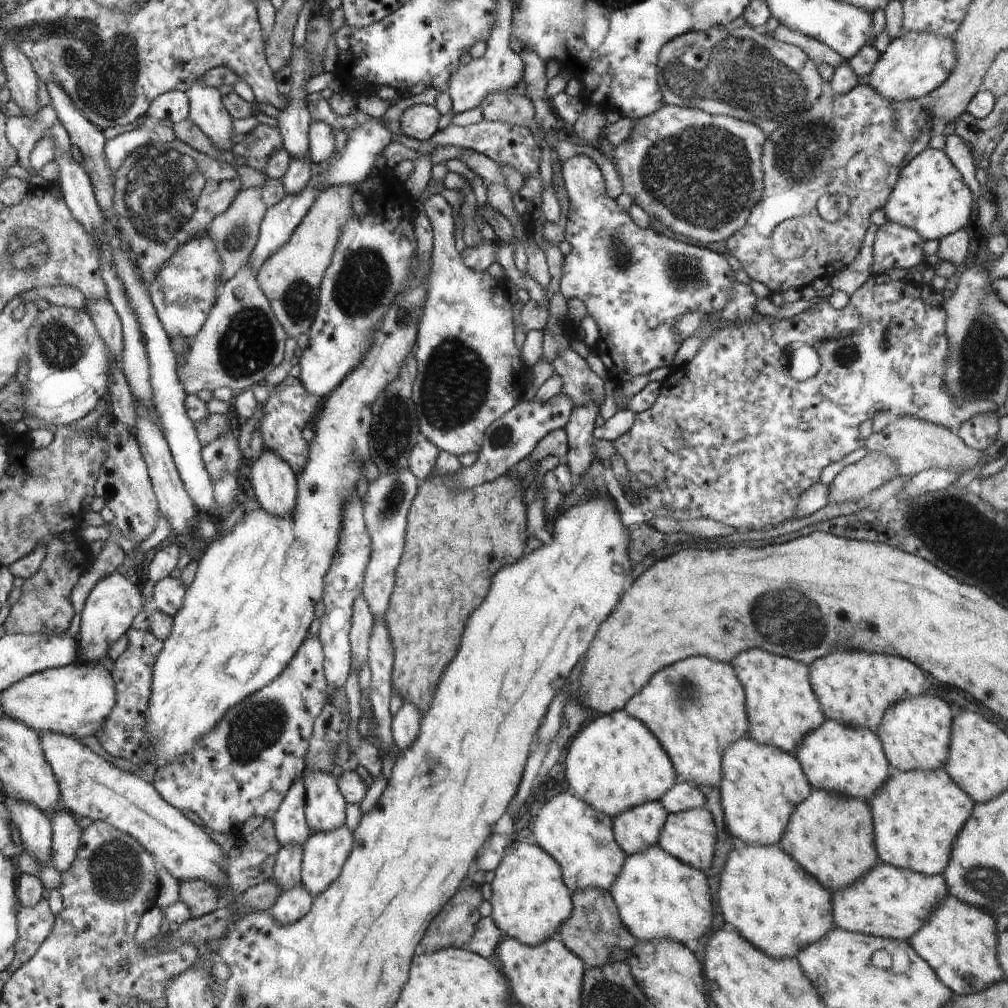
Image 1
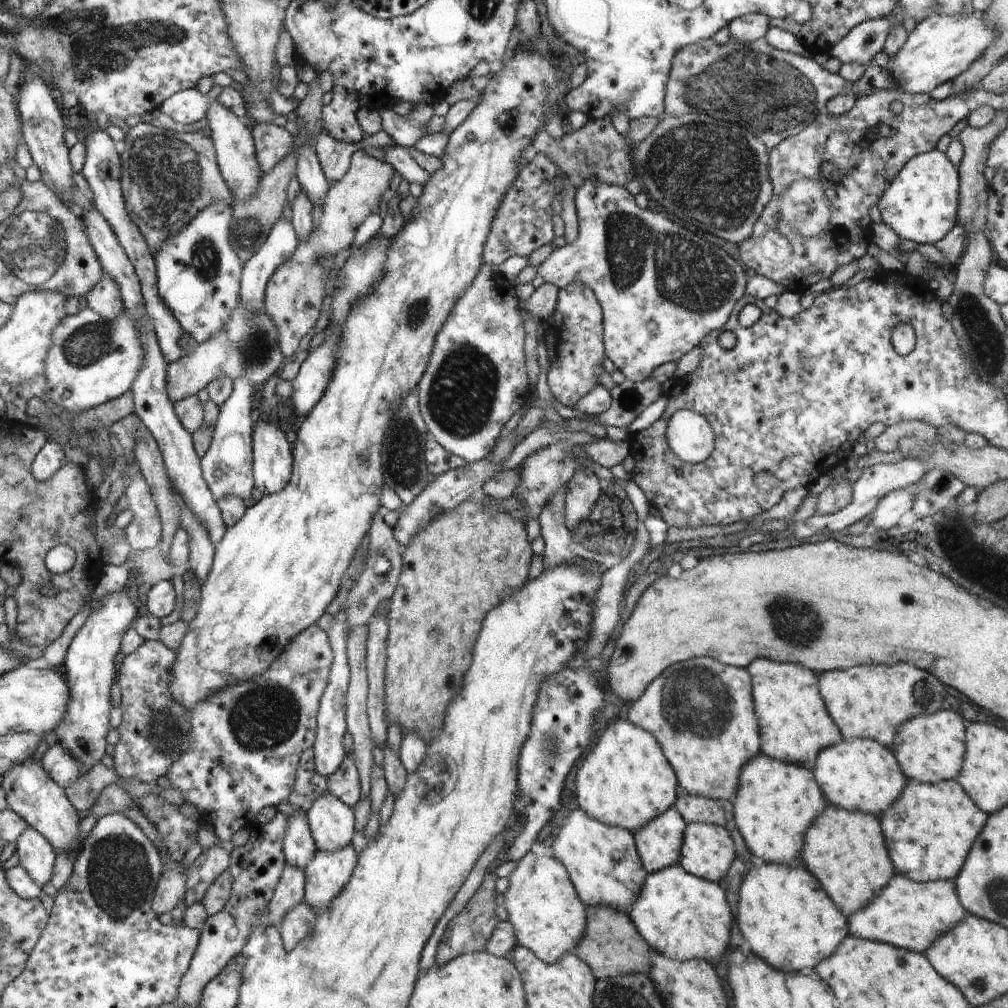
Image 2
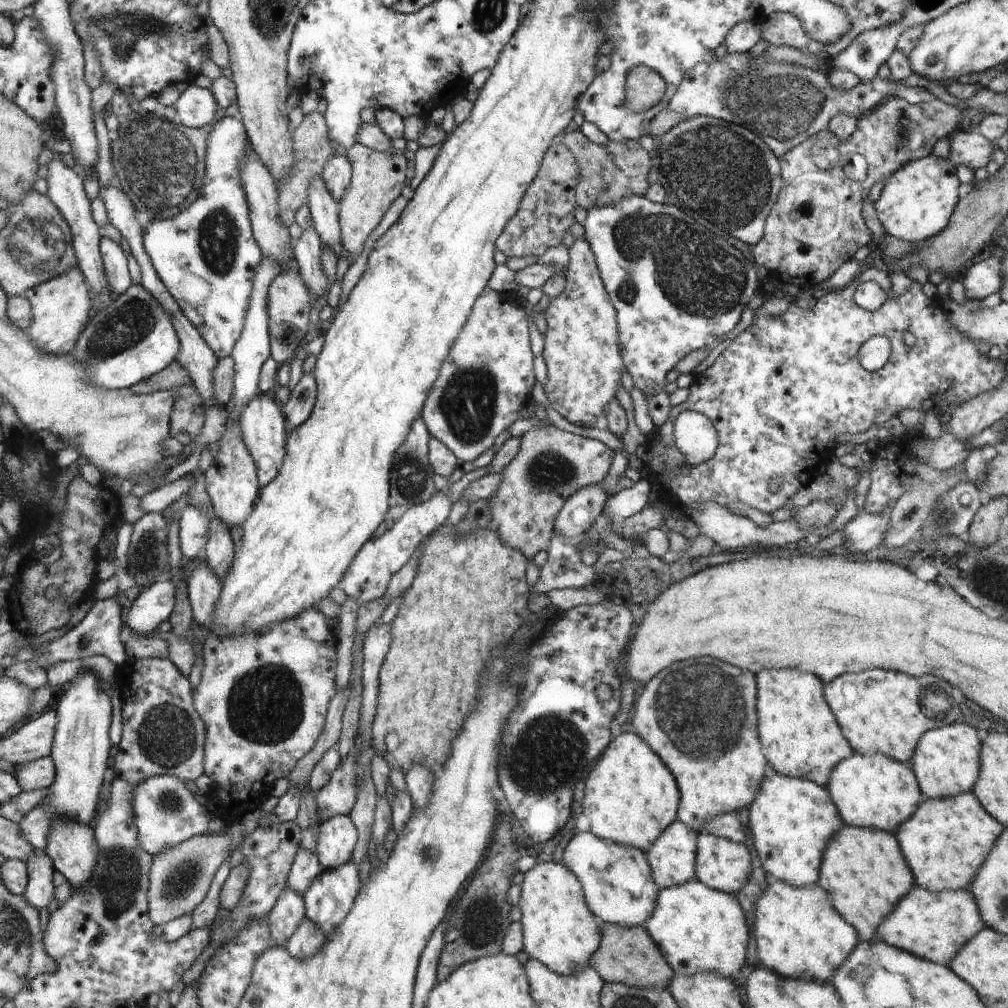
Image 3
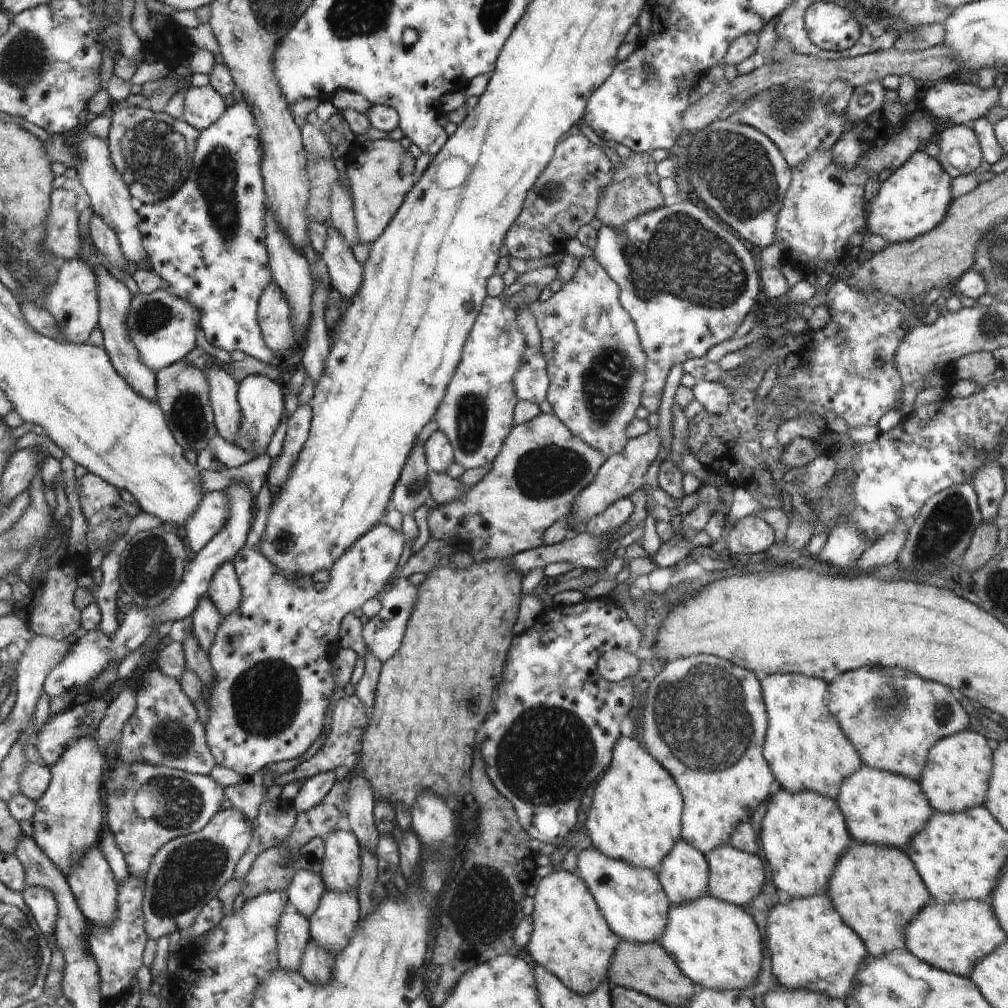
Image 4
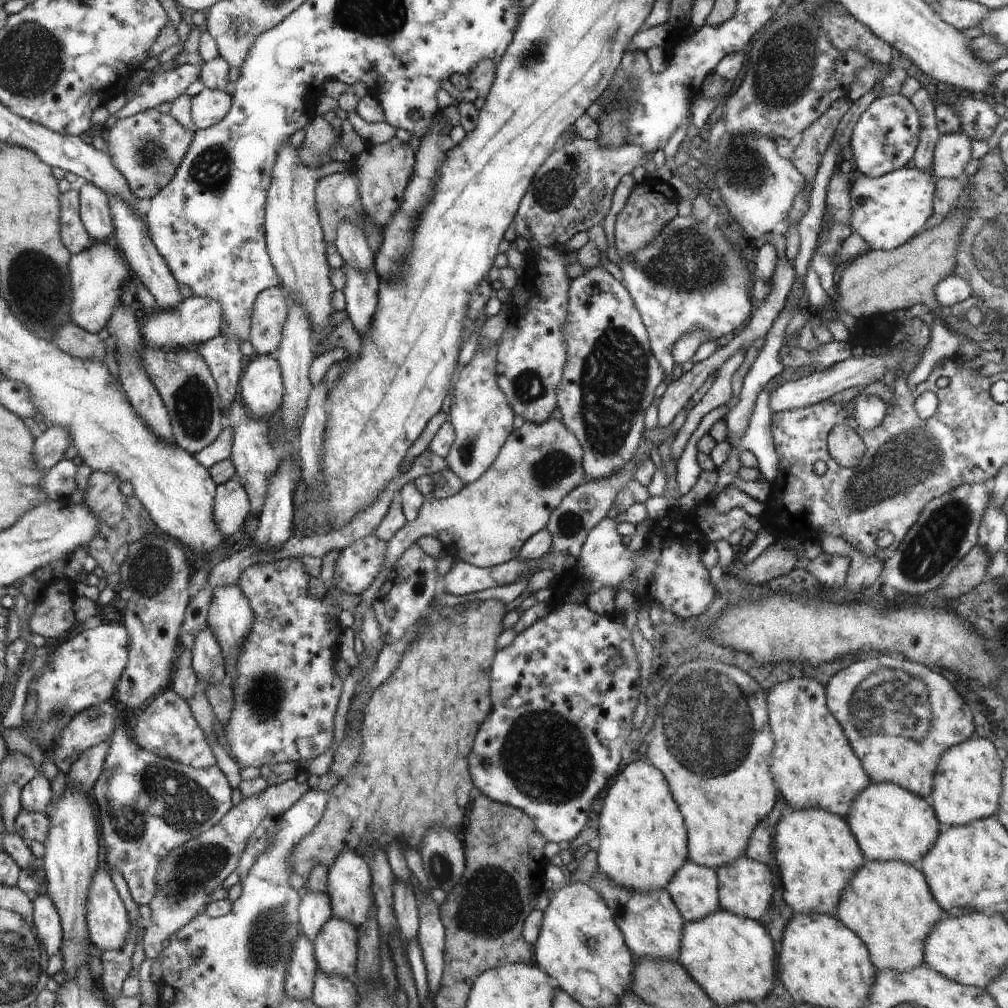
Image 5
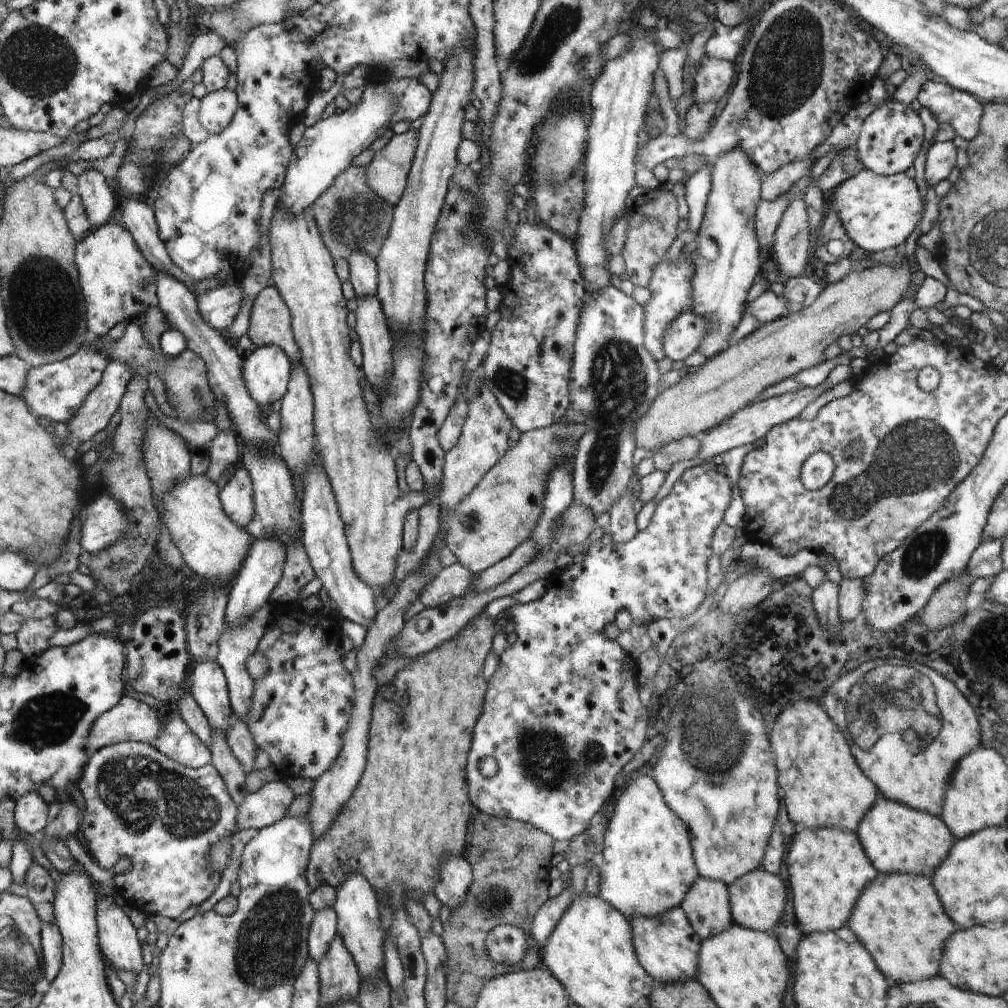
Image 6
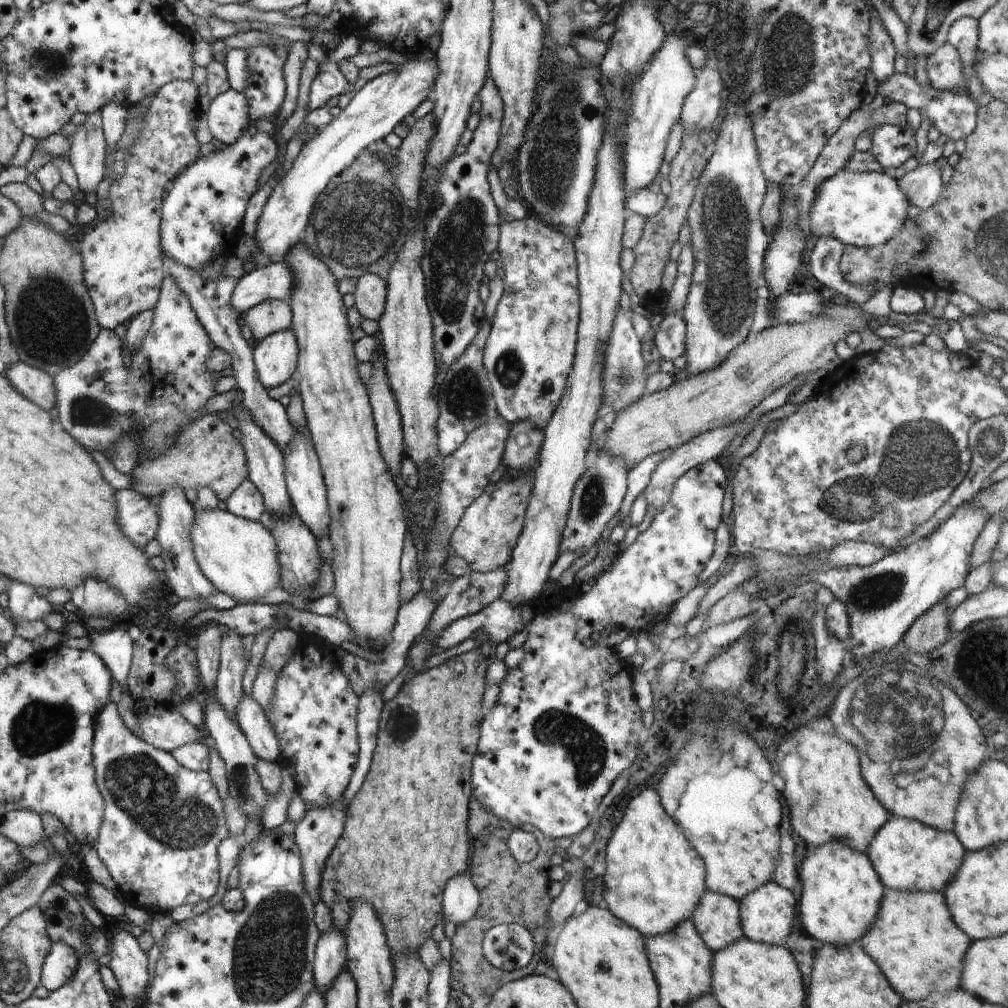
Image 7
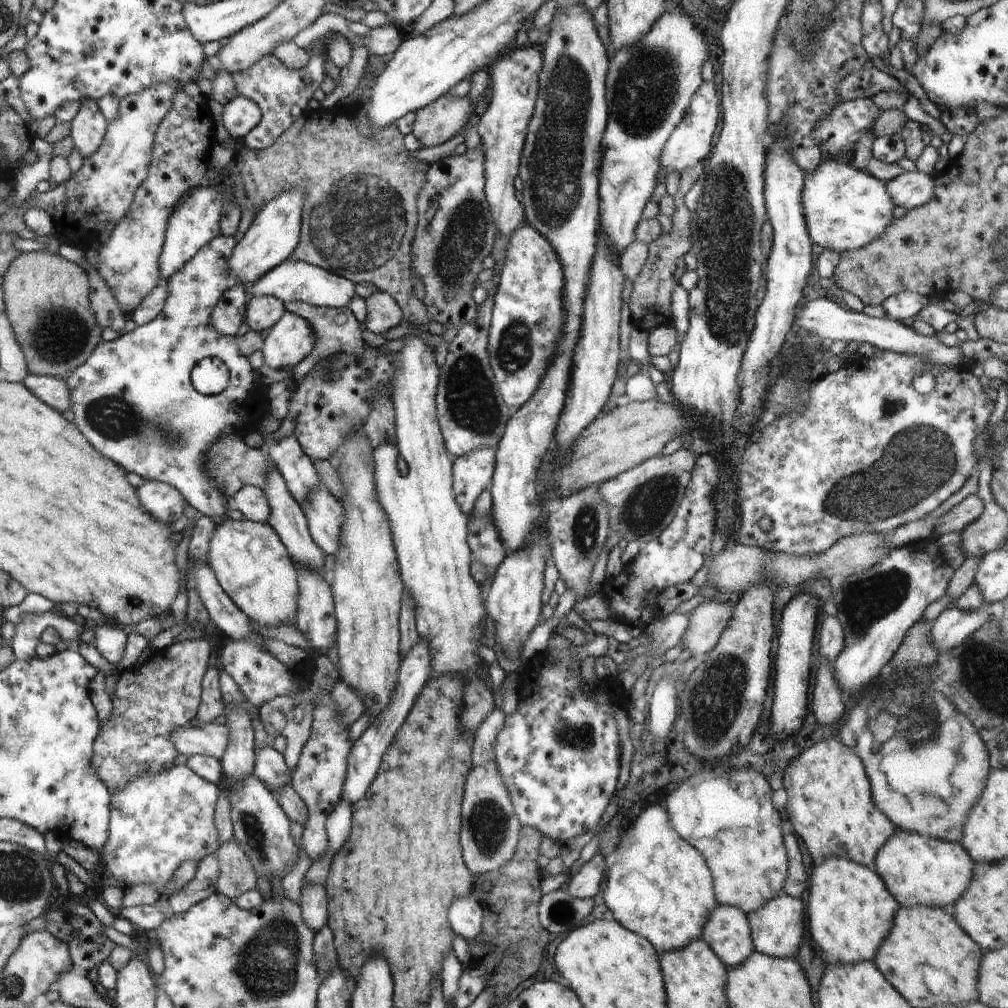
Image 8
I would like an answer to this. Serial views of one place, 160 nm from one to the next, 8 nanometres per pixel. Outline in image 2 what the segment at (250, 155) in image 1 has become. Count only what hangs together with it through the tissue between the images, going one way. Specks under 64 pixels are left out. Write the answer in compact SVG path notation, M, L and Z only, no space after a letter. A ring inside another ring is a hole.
M254 124L250 129L256 160L262 174L268 174L276 164L280 164L282 155L288 156L293 149L293 136L284 127L269 124ZM138 125L127 130L119 149L124 206L152 254L170 236L180 234L204 208L216 202L234 203L234 194L219 169L212 138L202 130L185 133Z

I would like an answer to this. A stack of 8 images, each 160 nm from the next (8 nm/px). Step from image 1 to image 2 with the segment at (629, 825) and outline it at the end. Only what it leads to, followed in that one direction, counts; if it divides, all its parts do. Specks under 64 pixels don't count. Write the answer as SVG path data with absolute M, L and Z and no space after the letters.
M671 807L632 832L636 852L647 874L679 864L680 844L686 824L684 818Z

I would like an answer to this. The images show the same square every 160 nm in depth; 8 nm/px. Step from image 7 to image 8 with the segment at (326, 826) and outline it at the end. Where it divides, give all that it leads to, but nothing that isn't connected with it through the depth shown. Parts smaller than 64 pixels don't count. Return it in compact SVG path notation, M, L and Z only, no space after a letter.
M303 885L301 889L301 912L313 933L317 933L327 924L329 902L326 891L320 885Z

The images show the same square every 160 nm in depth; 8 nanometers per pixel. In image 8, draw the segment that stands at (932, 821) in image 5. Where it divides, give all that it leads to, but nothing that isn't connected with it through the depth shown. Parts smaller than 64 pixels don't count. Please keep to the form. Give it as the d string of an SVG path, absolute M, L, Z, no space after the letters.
M896 828L895 833L877 852L874 870L881 876L890 894L900 905L904 907L926 905L951 911L955 902L967 891L968 885L971 883L974 865L975 862L961 843L949 843Z

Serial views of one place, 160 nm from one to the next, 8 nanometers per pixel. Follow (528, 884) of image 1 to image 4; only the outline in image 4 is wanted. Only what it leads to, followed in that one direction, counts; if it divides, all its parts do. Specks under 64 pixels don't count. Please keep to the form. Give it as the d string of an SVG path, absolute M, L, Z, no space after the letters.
M554 870L539 879L533 896L533 929L525 955L559 977L569 989L590 995L605 981L622 938L607 923L595 897L577 873Z

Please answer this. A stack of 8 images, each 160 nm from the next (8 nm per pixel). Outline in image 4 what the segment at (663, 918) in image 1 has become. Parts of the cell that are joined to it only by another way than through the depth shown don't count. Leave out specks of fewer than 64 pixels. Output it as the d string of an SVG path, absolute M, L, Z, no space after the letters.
M706 895L685 905L671 905L668 918L668 924L660 944L671 956L674 964L695 986L698 988L719 989L720 991L746 990L757 981L762 970L762 959L767 953L764 934L747 909Z

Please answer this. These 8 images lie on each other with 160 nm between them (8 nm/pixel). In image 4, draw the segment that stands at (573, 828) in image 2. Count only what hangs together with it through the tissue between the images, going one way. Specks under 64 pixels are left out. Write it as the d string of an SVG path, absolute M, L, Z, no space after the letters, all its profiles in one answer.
M591 846L578 856L577 874L587 884L607 923L619 937L633 943L660 942L672 904L653 870L636 868L623 860L611 859Z

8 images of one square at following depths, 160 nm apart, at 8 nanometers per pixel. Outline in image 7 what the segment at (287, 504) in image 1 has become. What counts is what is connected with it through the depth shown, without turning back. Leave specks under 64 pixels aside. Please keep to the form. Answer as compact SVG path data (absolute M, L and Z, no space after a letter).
M290 328L262 339L253 349L253 361L265 388L286 383L298 370L299 343Z

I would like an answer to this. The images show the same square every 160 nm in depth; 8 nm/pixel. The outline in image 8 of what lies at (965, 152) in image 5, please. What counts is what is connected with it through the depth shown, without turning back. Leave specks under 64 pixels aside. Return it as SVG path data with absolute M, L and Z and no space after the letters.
M904 171L886 184L892 202L908 210L926 204L932 198L933 176L920 171Z

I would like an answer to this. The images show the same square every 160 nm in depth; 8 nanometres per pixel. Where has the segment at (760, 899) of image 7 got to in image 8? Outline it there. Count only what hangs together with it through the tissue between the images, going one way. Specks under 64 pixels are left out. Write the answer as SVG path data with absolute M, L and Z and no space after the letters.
M780 894L775 899L768 901L759 911L749 913L746 916L756 951L781 959L792 960L796 956L801 947L805 926L807 925L802 899Z

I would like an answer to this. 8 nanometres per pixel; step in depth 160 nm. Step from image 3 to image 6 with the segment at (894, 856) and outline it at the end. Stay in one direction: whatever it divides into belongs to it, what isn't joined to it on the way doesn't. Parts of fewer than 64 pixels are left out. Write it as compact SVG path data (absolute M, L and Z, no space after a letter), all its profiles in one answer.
M878 873L861 892L846 926L870 953L880 972L894 984L921 983L941 976L940 963L945 943L958 930L955 922L945 913L931 878L908 873Z

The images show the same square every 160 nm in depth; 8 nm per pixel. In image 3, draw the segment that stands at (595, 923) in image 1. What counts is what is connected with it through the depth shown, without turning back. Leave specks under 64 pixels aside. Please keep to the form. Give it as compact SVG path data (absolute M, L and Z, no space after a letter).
M598 921L602 932L601 946L592 958L591 967L607 983L622 983L631 987L668 989L675 972L656 946L644 926L621 927Z

